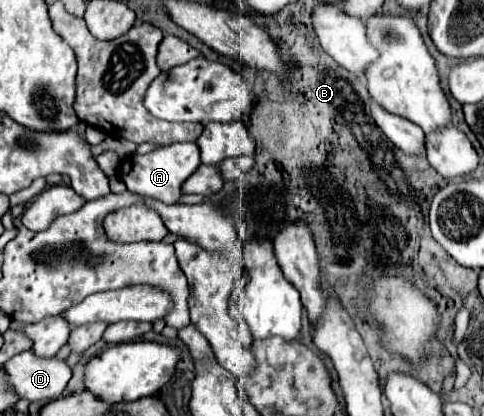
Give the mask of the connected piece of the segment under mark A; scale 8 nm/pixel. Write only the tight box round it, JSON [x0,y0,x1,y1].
[121,142,199,204]

